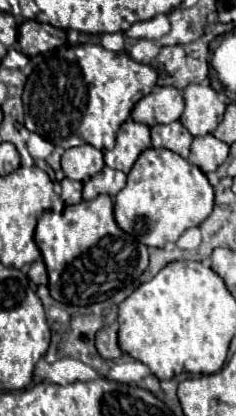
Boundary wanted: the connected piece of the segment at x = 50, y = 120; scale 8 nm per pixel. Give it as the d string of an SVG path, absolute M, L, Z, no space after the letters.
M100 44L62 46L52 52L40 54L34 72L26 80L22 94L26 128L64 150L80 144L92 144L98 150L112 150L120 124L130 118L134 104L142 96L150 94L154 86L156 86L156 70L152 66L132 60L126 52L110 52Z

